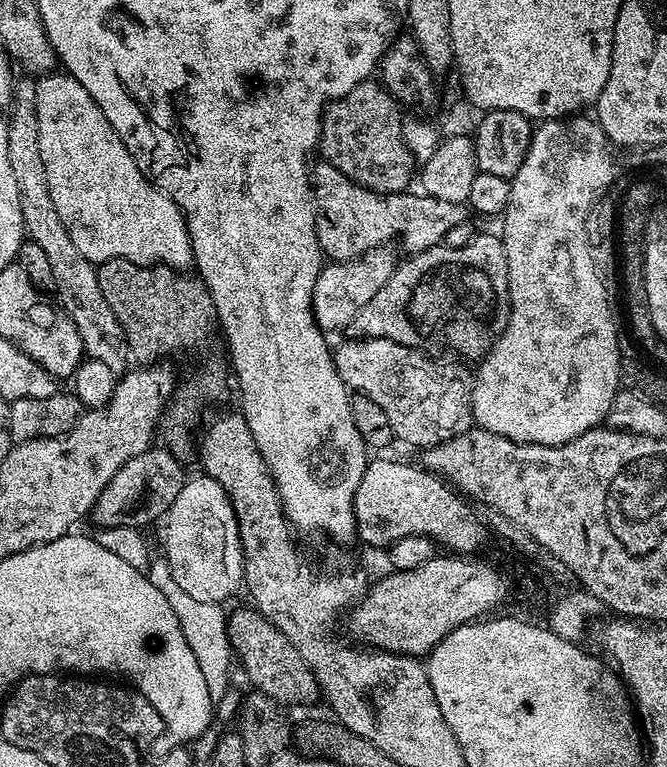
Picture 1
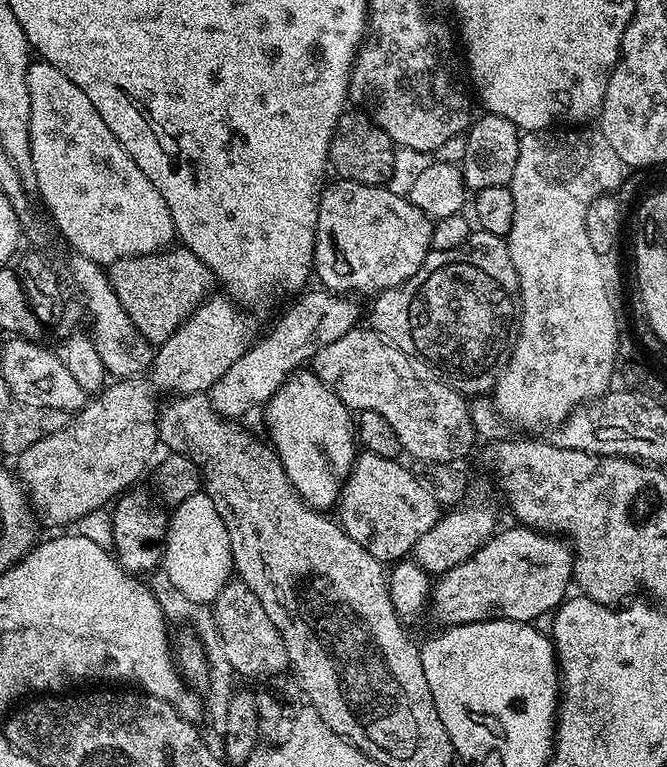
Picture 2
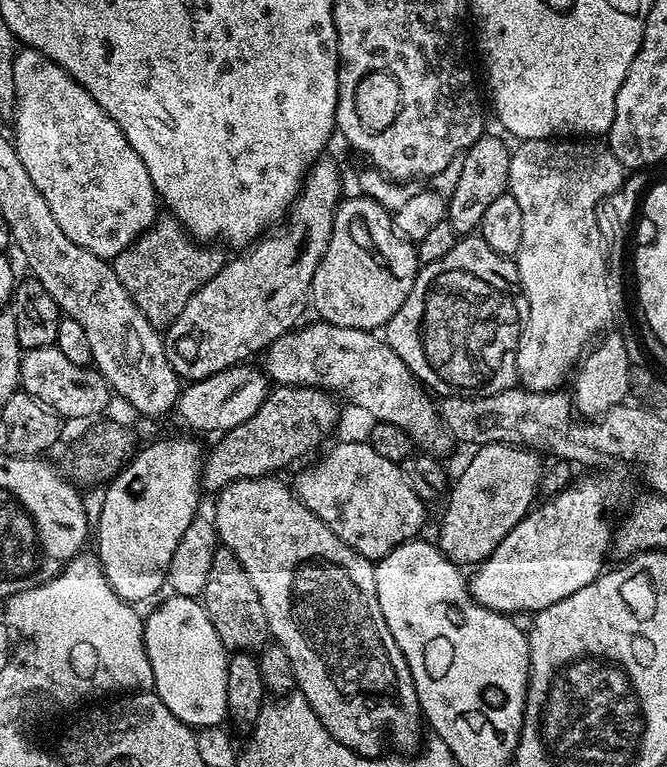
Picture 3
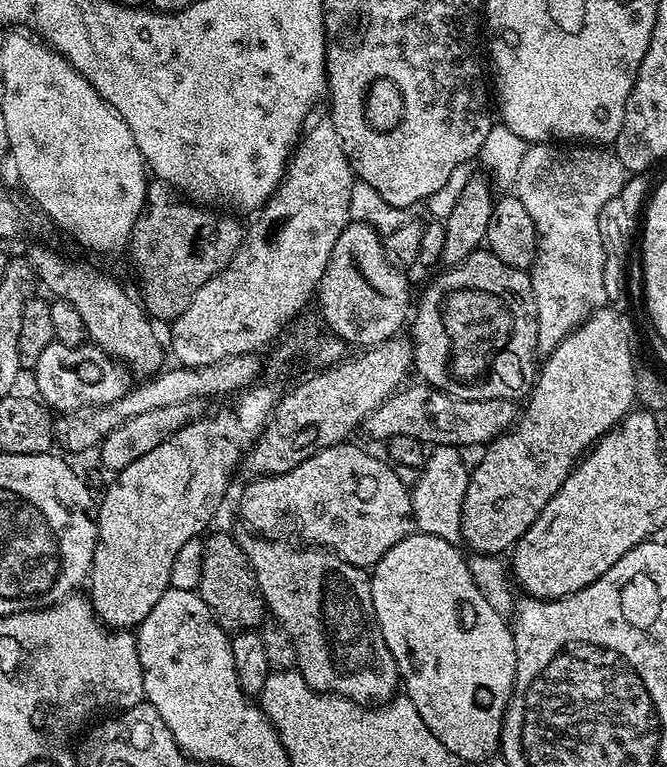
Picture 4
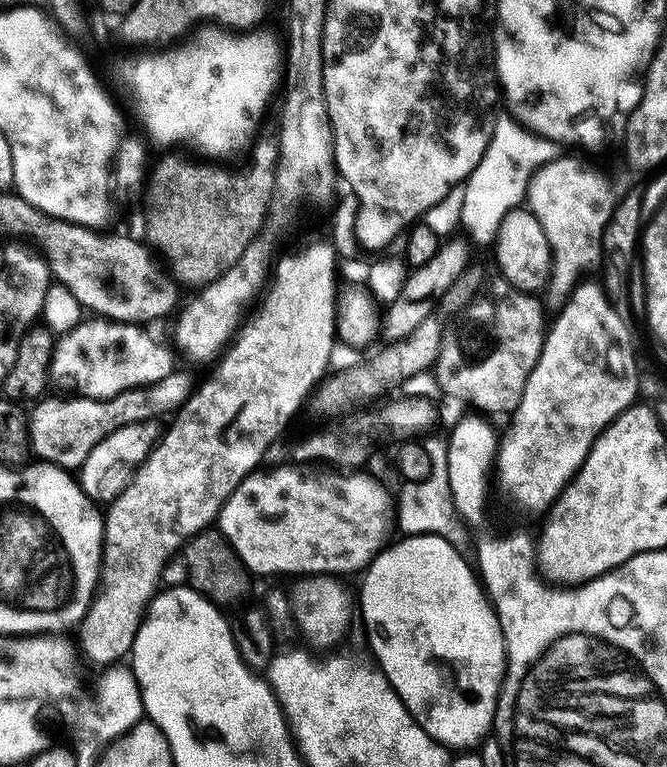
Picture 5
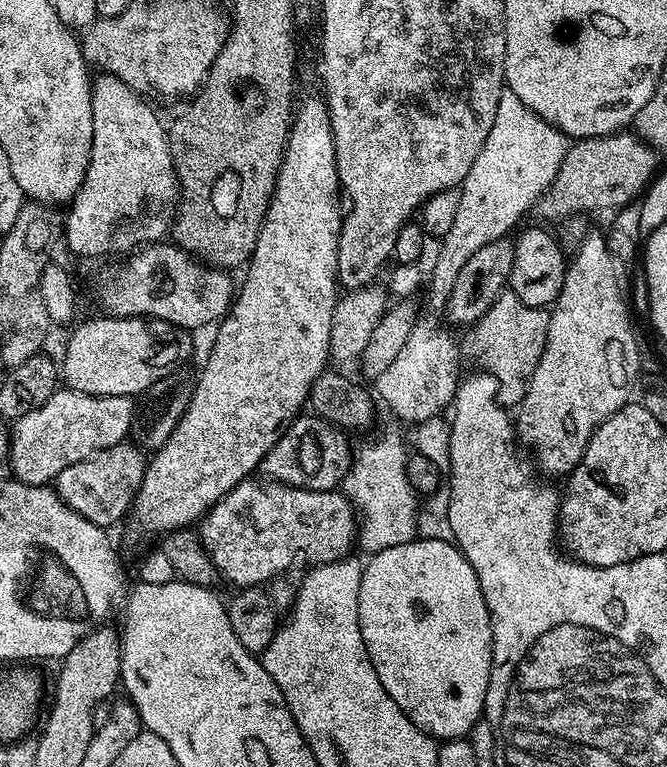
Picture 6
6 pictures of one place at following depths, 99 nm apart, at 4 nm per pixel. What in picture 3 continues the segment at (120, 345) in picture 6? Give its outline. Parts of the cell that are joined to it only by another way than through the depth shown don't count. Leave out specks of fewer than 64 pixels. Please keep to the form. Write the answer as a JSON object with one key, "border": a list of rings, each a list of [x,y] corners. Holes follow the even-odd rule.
{"border":[[[55,346],[51,348],[29,348],[21,355],[19,387],[23,391],[29,392],[34,398],[41,400],[47,408],[51,408],[62,418],[68,419],[69,416],[72,420],[84,420],[87,416],[98,415],[107,406],[108,396],[110,397],[108,383],[105,382],[101,372],[97,372],[92,366],[83,368],[74,362],[70,362],[70,358],[66,358],[66,354],[59,352]]]}

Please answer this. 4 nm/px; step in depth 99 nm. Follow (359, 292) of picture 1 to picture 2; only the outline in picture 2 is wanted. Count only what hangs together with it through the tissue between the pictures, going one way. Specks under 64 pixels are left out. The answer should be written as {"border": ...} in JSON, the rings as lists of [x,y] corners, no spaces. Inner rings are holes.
{"border":[[[327,290],[319,291],[305,291],[299,297],[301,300],[289,306],[288,313],[273,326],[272,330],[257,344],[255,341],[245,348],[244,353],[234,362],[234,366],[230,366],[230,370],[226,370],[226,374],[222,374],[222,378],[218,378],[218,382],[214,382],[214,386],[208,389],[206,395],[219,416],[244,418],[240,416],[254,411],[256,407],[257,411],[275,394],[281,377],[289,370],[300,366],[295,364],[300,364],[303,360],[311,361],[321,348],[330,346],[330,342],[338,342],[342,334],[351,332],[357,327],[356,319],[359,318],[360,312],[352,301],[355,299]]]}

